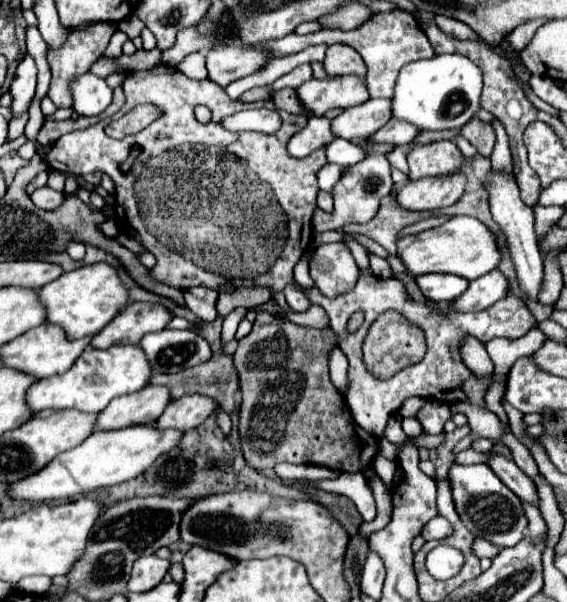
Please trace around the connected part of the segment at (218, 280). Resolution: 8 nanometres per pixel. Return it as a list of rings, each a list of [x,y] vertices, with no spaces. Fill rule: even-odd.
[[[164,63],[146,69],[146,71],[132,71],[128,73],[124,81],[124,93],[126,93],[126,103],[124,107],[112,115],[112,119],[120,119],[124,113],[134,109],[136,105],[154,105],[162,111],[162,115],[152,121],[146,129],[142,129],[136,135],[124,137],[124,139],[112,139],[106,135],[106,125],[110,119],[104,119],[92,127],[72,131],[68,135],[62,135],[58,141],[52,143],[50,151],[46,151],[46,163],[56,169],[56,171],[68,171],[72,175],[86,175],[94,171],[104,171],[108,173],[114,183],[116,183],[116,221],[118,225],[126,231],[132,233],[136,241],[140,241],[150,253],[156,255],[156,265],[148,271],[150,277],[156,283],[164,283],[170,287],[176,287],[180,291],[192,289],[192,287],[208,287],[214,291],[220,291],[222,283],[240,283],[240,281],[250,281],[248,285],[258,285],[258,287],[268,287],[272,297],[280,293],[288,283],[294,283],[294,265],[304,253],[304,239],[310,237],[310,219],[316,209],[316,193],[318,193],[318,183],[316,183],[316,173],[326,165],[326,155],[324,147],[314,151],[312,155],[304,159],[296,159],[286,151],[288,139],[300,131],[306,125],[304,115],[292,115],[288,111],[278,111],[282,117],[282,127],[272,133],[272,135],[260,135],[252,131],[240,131],[240,133],[230,133],[220,127],[220,119],[224,115],[232,115],[242,109],[250,107],[260,107],[262,103],[240,103],[232,101],[226,95],[222,95],[222,89],[212,83],[210,79],[204,81],[192,81],[184,73],[180,73],[174,67],[168,67]],[[196,105],[206,105],[212,107],[212,119],[208,123],[200,123],[194,115]],[[132,147],[140,149],[140,155],[132,169],[128,173],[120,171],[120,165],[126,161],[128,153]],[[252,183],[268,183],[268,191],[272,191],[272,197],[252,197]],[[196,195],[208,195],[208,199],[198,201]],[[226,269],[234,269],[236,273],[244,275],[230,275],[226,277]]]

